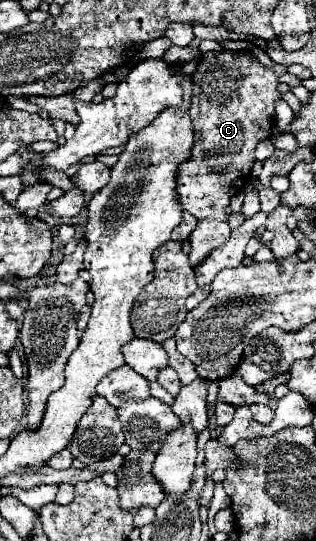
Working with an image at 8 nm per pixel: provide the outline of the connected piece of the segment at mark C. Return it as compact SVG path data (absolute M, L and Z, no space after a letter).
M221 50L205 52L191 76L193 98L189 116L195 140L191 158L179 164L175 178L175 192L183 212L197 218L197 226L189 236L191 268L197 268L213 250L229 240L227 206L231 196L235 196L251 176L257 144L273 134L275 102L281 100L277 86L283 74L287 74L287 66L263 66L251 50Z

